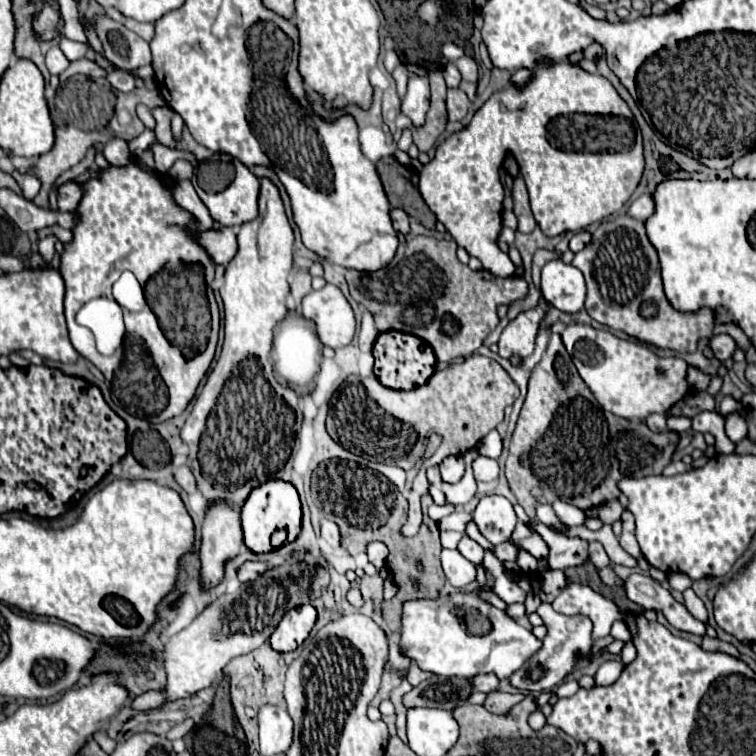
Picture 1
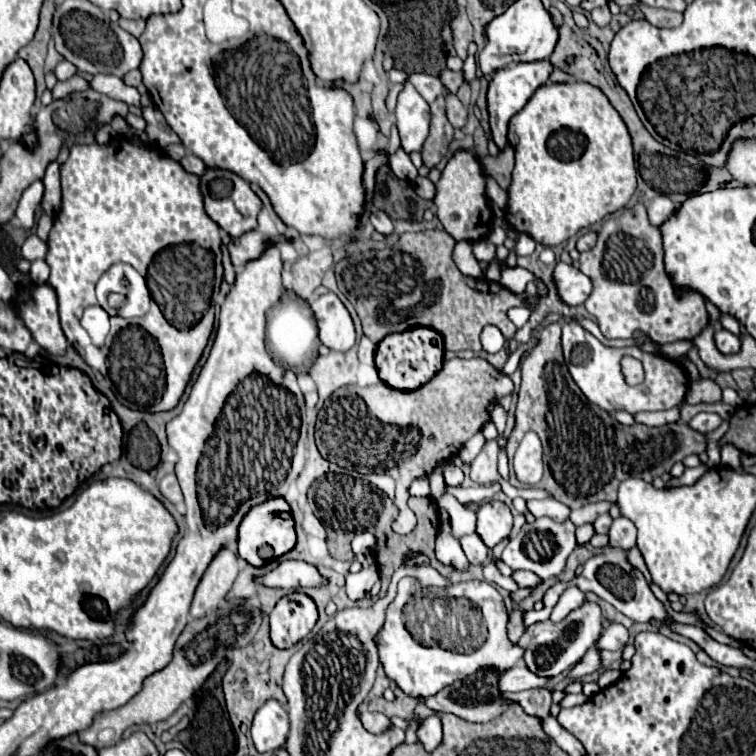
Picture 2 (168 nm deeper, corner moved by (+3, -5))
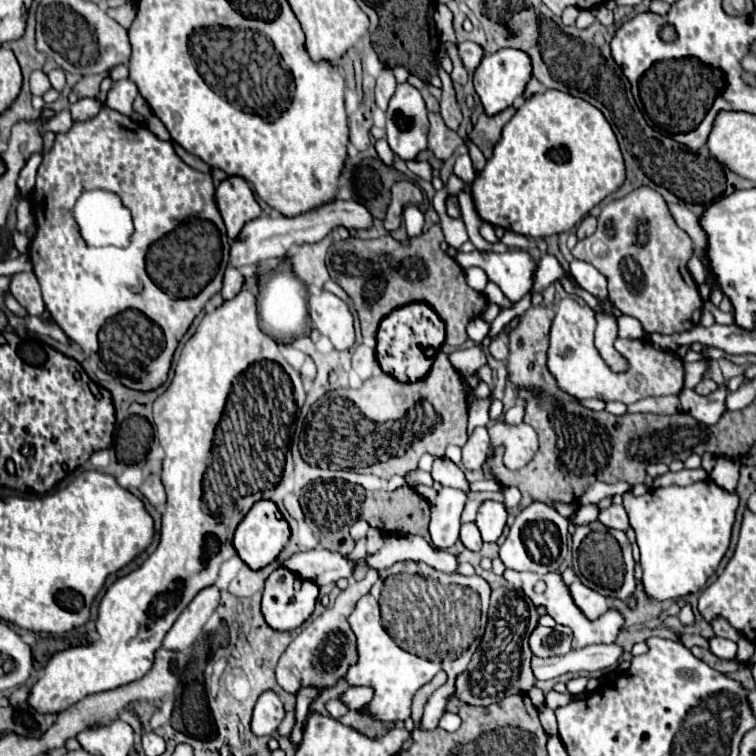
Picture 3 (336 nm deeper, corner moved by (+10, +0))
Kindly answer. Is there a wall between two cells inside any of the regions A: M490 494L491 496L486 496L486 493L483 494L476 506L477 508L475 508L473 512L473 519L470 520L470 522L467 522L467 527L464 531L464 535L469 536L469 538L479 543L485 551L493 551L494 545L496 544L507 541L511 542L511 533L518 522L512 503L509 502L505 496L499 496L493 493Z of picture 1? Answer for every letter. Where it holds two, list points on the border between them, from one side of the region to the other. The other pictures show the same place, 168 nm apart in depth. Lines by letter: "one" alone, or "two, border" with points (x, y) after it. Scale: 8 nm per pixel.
A: two, border (472, 520), (478, 527), (478, 531), (493, 545)

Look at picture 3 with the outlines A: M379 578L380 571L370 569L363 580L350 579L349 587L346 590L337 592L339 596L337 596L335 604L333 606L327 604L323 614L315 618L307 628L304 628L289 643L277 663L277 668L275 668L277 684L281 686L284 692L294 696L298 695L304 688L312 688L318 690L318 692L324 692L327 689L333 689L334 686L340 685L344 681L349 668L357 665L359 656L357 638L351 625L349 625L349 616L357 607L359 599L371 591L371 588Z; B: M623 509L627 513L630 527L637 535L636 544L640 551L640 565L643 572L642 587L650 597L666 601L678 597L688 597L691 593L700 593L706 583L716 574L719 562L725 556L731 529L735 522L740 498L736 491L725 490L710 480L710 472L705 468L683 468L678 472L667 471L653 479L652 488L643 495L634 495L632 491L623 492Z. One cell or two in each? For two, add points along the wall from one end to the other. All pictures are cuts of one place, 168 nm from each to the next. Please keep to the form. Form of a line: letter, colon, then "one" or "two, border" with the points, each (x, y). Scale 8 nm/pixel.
A: one
B: two, border (709, 479), (695, 481), (689, 485), (674, 484), (652, 488)

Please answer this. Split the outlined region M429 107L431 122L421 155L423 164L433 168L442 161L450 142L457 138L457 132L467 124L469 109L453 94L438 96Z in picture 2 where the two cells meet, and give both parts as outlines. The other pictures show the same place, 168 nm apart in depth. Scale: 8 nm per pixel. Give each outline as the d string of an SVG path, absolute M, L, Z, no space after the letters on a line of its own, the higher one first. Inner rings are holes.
M453 94L445 95L445 110L448 122L457 132L460 132L462 128L467 124L467 117L469 114L468 107L465 107L460 99Z
M445 95L438 96L434 102L429 104L429 107L431 109L431 122L421 155L423 164L433 168L442 161L450 142L457 138L457 131L447 119Z

